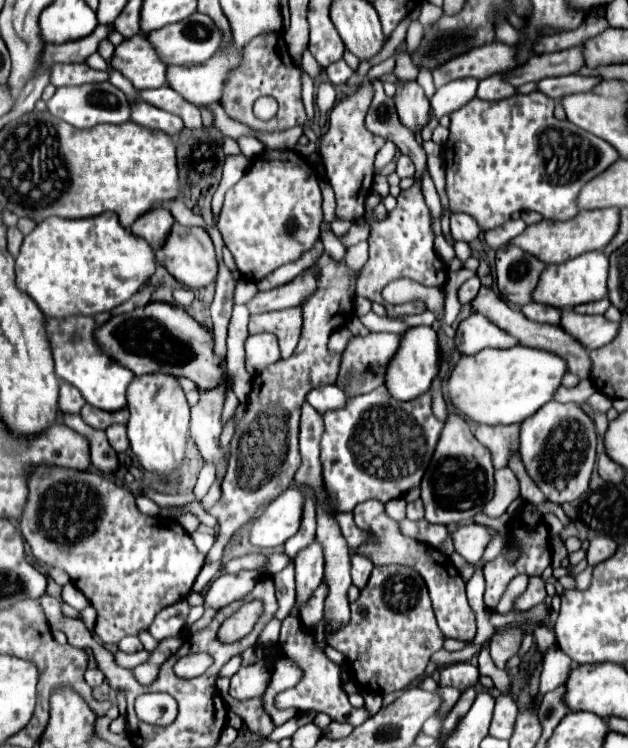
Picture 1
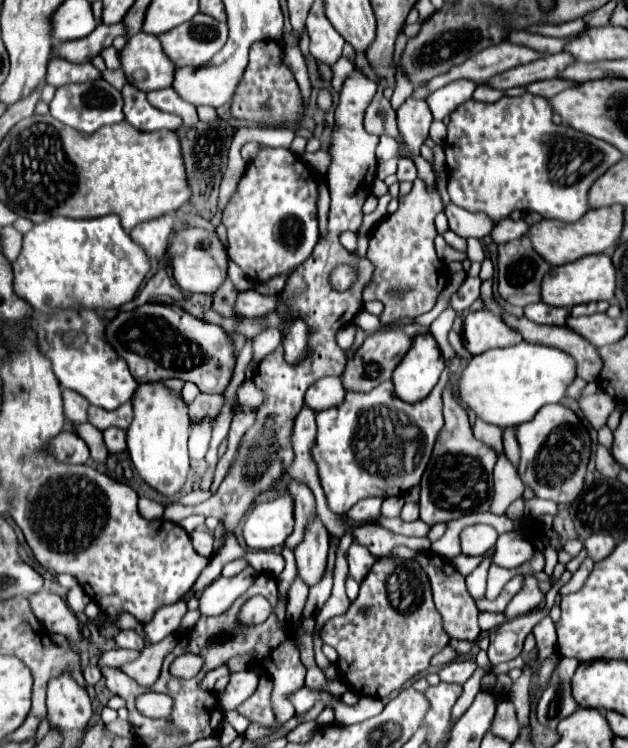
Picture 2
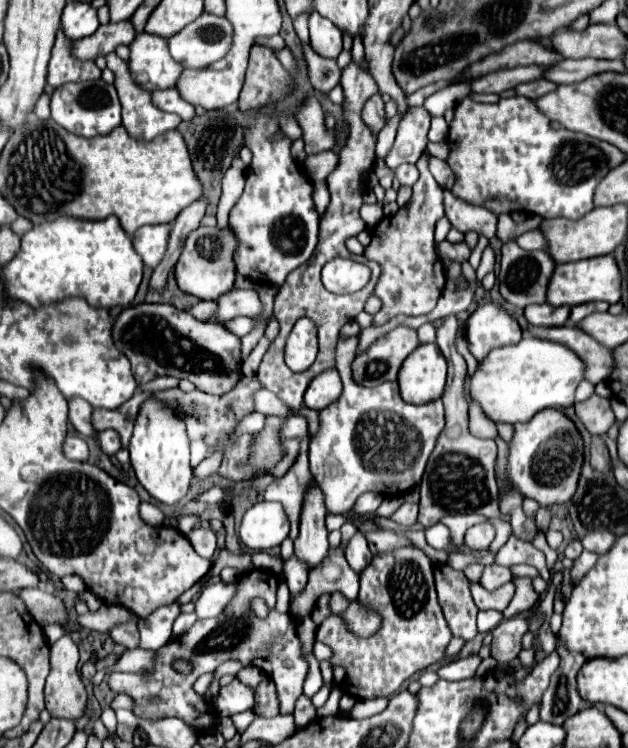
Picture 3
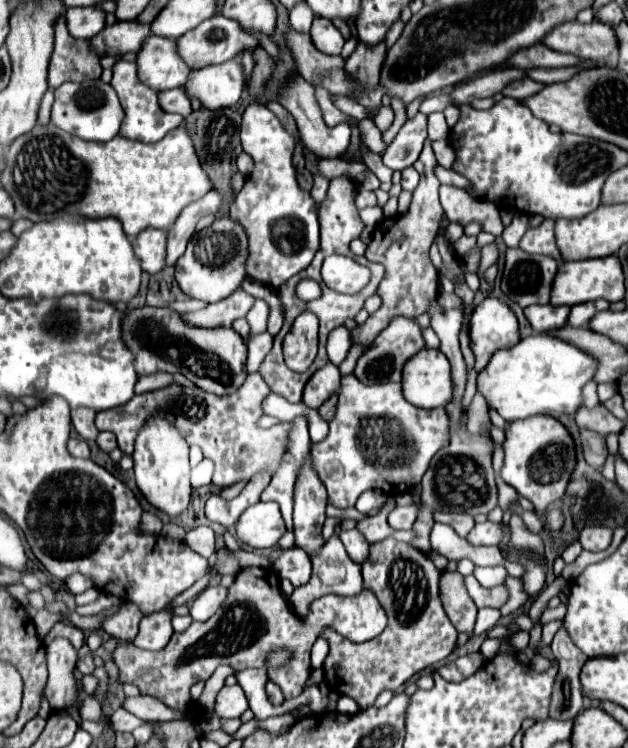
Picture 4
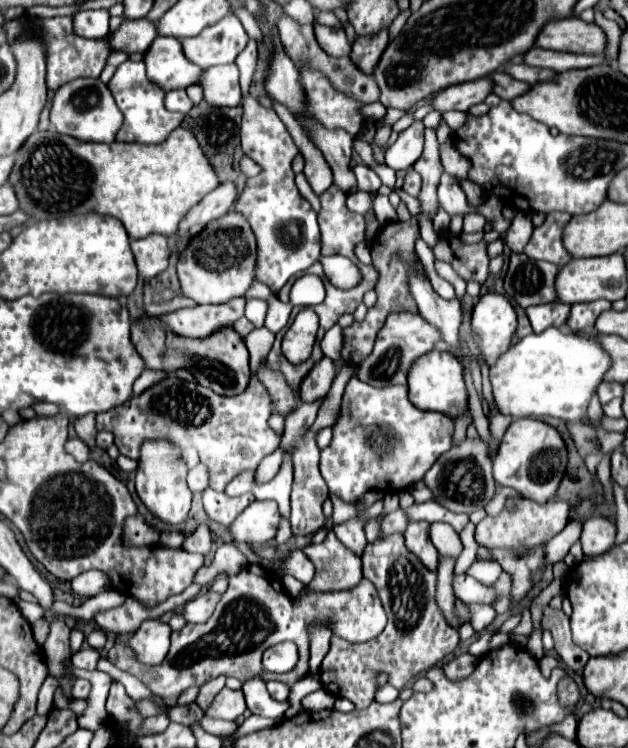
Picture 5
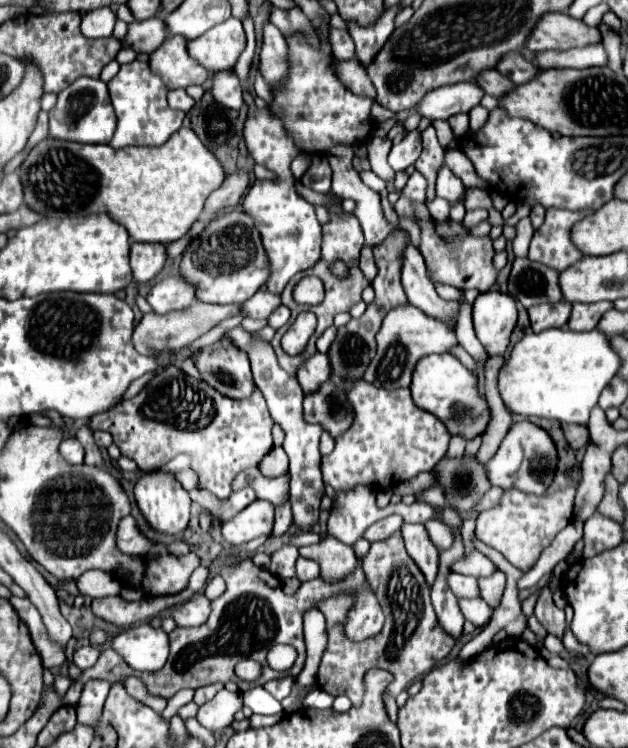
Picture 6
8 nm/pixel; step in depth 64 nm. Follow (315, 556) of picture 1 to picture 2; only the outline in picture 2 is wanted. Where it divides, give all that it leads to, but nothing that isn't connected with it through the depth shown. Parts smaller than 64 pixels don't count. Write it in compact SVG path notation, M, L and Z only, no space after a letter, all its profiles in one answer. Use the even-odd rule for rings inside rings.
M314 516L304 530L304 538L302 542L296 546L294 554L296 554L296 566L298 566L298 574L302 576L302 580L312 586L320 580L324 568L326 568L326 560L328 560L328 530L326 526L320 522L318 516Z

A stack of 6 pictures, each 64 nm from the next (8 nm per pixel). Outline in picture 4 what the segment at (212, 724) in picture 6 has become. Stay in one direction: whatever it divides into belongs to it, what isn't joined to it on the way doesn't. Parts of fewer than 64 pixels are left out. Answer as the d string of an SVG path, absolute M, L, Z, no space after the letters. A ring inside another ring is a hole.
M224 686L218 692L214 712L220 718L240 718L242 712L248 710L248 700L240 686Z

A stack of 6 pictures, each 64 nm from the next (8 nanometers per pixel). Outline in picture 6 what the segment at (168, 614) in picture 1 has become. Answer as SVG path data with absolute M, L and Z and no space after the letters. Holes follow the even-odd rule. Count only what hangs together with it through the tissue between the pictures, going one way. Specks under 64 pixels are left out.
M138 624L118 632L110 640L110 648L118 652L128 666L138 672L156 672L168 658L168 636L160 628Z

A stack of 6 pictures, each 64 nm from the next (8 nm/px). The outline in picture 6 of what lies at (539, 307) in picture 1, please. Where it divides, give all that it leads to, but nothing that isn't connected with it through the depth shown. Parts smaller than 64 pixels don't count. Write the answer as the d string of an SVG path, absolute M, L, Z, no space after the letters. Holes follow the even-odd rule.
M560 302L560 304L540 304L528 308L532 330L542 332L546 328L560 328L568 324L570 318L570 302Z

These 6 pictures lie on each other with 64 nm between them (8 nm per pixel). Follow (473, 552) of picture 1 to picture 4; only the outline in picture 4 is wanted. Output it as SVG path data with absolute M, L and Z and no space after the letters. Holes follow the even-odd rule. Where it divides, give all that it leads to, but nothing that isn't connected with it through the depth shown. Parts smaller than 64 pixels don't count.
M482 522L476 524L468 538L466 538L472 546L498 546L504 540L504 522Z

